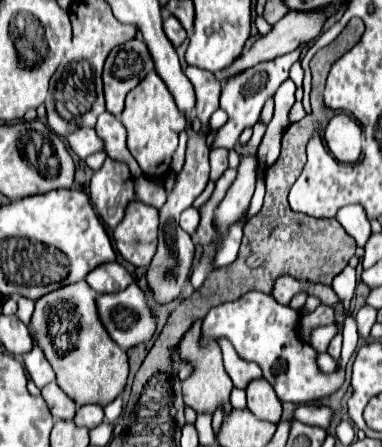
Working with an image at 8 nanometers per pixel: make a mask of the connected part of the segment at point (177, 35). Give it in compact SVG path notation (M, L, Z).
M167 16L167 18L165 18L165 22L163 22L163 30L165 30L167 38L173 42L175 48L187 38L185 28L181 26L181 22L179 22L175 16Z

